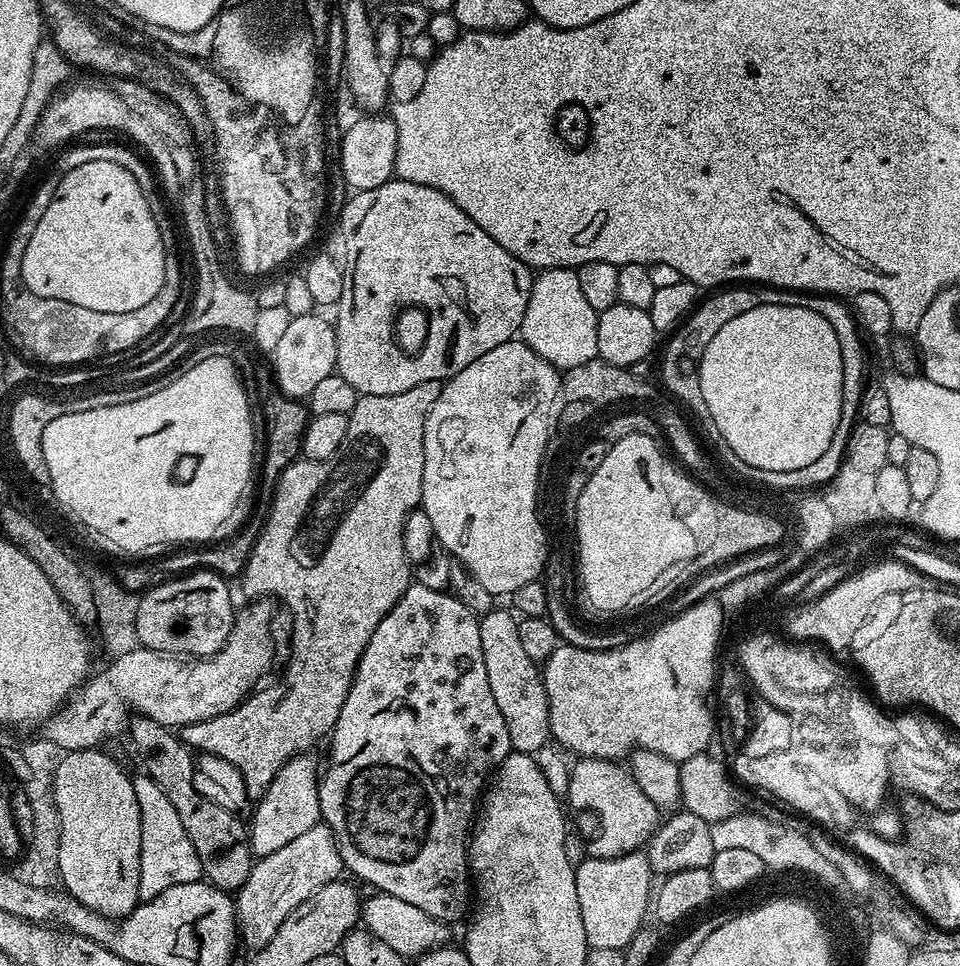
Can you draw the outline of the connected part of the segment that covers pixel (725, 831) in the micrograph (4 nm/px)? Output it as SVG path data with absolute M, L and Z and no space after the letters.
M737 812L728 819L713 821L710 825L712 845L715 850L731 850L738 847L741 850L751 851L762 861L765 869L774 868L802 868L814 874L820 874L818 880L826 886L838 886L842 884L840 874L814 850L811 837L794 828L788 828L774 820L770 820L758 814L743 814Z

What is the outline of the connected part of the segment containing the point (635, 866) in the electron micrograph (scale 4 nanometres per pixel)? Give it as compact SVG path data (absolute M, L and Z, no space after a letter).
M643 851L628 852L624 856L614 858L598 858L588 856L575 865L576 889L578 890L578 910L582 910L582 922L586 930L589 948L607 948L624 950L634 938L637 931L645 923L644 915L649 915L650 901L654 896L654 873L648 864L647 855Z

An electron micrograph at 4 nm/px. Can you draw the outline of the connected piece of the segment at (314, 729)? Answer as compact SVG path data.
M441 381L422 382L419 386L410 386L410 390L402 390L402 394L378 394L377 396L360 396L356 401L354 410L348 413L348 425L346 426L346 438L342 438L342 446L329 458L329 460L314 460L311 462L297 462L286 466L286 470L276 479L275 491L270 496L272 509L268 512L268 521L263 521L260 536L252 547L250 558L246 562L242 573L244 580L244 592L248 598L271 598L288 607L292 615L292 657L284 668L284 677L277 684L269 688L260 686L248 695L244 701L234 710L226 714L218 714L214 718L206 718L197 724L188 724L179 729L178 735L189 748L205 756L217 756L230 762L230 766L238 766L242 778L246 782L246 790L249 797L259 798L264 791L274 782L274 774L290 762L290 758L307 753L318 740L331 733L332 728L338 722L338 714L342 710L342 702L346 702L346 694L352 685L352 679L356 673L356 667L360 665L362 654L366 650L366 642L370 642L370 634L378 630L378 622L386 618L388 611L402 598L402 594L408 588L413 579L412 570L408 566L406 550L404 549L404 527L406 518L411 512L420 508L422 498L422 470L424 469L424 427L426 418L438 402Z

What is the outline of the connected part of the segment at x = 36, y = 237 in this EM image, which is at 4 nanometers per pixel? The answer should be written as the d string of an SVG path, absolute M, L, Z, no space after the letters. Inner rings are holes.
M82 162L59 178L46 214L42 214L38 226L30 233L29 244L22 250L24 285L42 298L58 298L90 310L122 312L145 306L162 286L164 247L150 203L146 202L134 174L115 162Z

